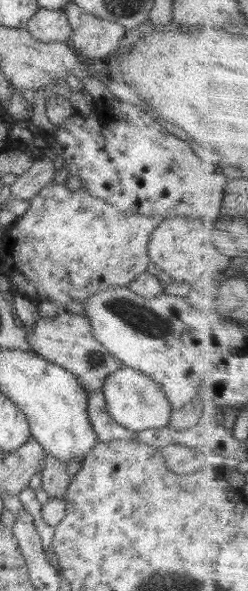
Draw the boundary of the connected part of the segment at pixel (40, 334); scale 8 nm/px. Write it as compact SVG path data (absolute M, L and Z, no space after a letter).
M57 311L56 316L41 317L35 325L29 329L29 346L32 347L33 354L37 354L42 359L64 367L67 371L77 376L77 380L88 392L101 392L103 383L109 373L123 368L123 362L117 360L106 349L97 338L93 336L93 328L87 316L77 315L69 311Z

